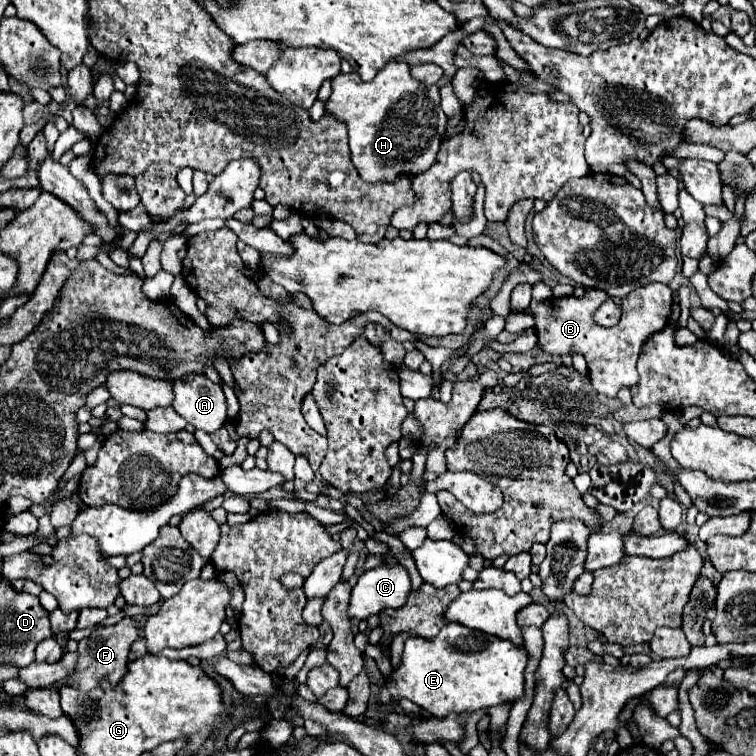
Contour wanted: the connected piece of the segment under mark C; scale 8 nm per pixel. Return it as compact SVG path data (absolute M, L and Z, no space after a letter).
M381 564L363 572L351 592L349 616L365 620L379 614L383 608L401 608L411 592L407 570L399 566Z

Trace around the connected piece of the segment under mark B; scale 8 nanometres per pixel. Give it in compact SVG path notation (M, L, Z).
M653 282L651 286L641 286L637 290L633 290L627 298L621 300L621 320L617 326L611 326L611 328L601 328L593 322L593 314L595 310L607 300L607 294L601 292L601 290L587 290L581 298L575 298L575 296L565 296L565 298L549 298L545 302L537 302L537 300L531 300L529 304L529 310L525 310L525 314L531 314L535 318L535 334L537 334L537 346L543 350L543 352L549 352L549 354L555 354L555 356L565 356L565 354L583 354L585 360L587 360L587 368L589 368L589 378L593 382L593 386L597 388L599 394L605 394L609 398L615 398L619 388L621 386L627 386L631 388L639 374L637 374L637 358L643 350L643 344L645 340L653 334L653 332L659 332L667 326L667 318L671 314L671 306L673 306L673 290L667 286L667 284L659 284L659 282Z

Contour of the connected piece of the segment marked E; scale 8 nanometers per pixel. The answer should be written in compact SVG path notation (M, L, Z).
M447 624L435 638L407 638L401 654L401 662L397 668L391 670L391 676L379 690L377 702L379 704L393 704L401 698L415 702L417 706L425 708L435 718L445 718L447 714L465 714L475 712L481 708L491 708L503 702L513 702L523 696L523 670L527 666L527 652L525 648L517 648L513 642L479 632L469 630L461 624Z

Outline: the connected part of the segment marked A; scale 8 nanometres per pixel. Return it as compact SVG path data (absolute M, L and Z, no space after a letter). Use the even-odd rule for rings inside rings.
M193 374L193 378L181 378L181 382L173 382L173 392L173 410L193 428L201 428L211 434L225 424L225 394L219 384L211 382L203 374Z

